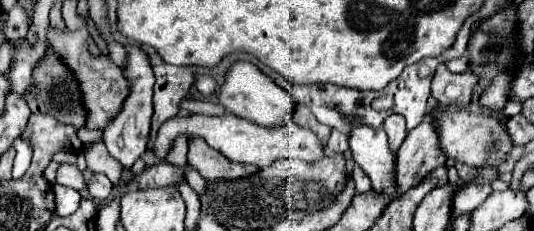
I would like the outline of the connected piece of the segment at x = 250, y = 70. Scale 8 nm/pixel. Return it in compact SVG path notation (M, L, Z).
M249 62L233 64L233 68L227 72L225 84L221 86L219 102L233 114L237 114L245 120L251 120L259 126L269 126L269 128L285 124L287 116L291 116L297 106L293 96L289 96L283 88L279 88L271 78L267 78L263 72L259 72L257 66L253 66Z

